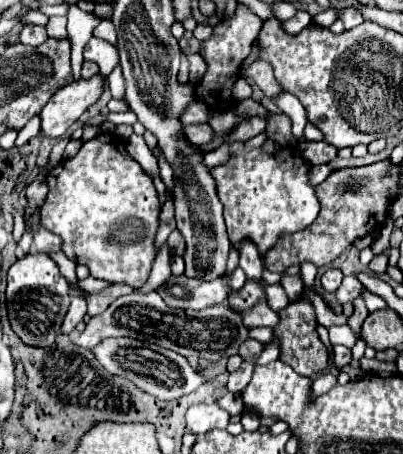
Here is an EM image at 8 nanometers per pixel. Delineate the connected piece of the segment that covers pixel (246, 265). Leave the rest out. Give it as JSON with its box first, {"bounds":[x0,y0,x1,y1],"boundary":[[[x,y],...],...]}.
{"bounds":[240,239,262,279],"boundary":[[[246,239],[240,245],[240,267],[244,269],[248,279],[262,279],[262,263],[260,263],[260,253],[258,247]]]}

